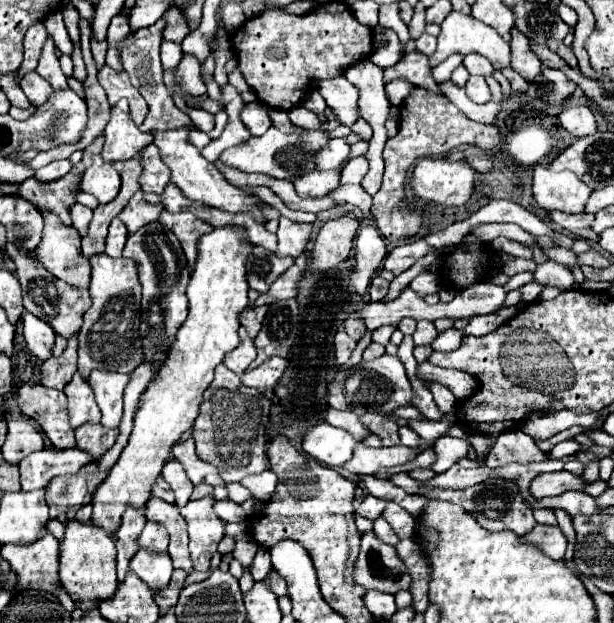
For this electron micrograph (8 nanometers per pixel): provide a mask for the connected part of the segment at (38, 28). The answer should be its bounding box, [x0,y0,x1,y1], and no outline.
[16,20,48,80]

